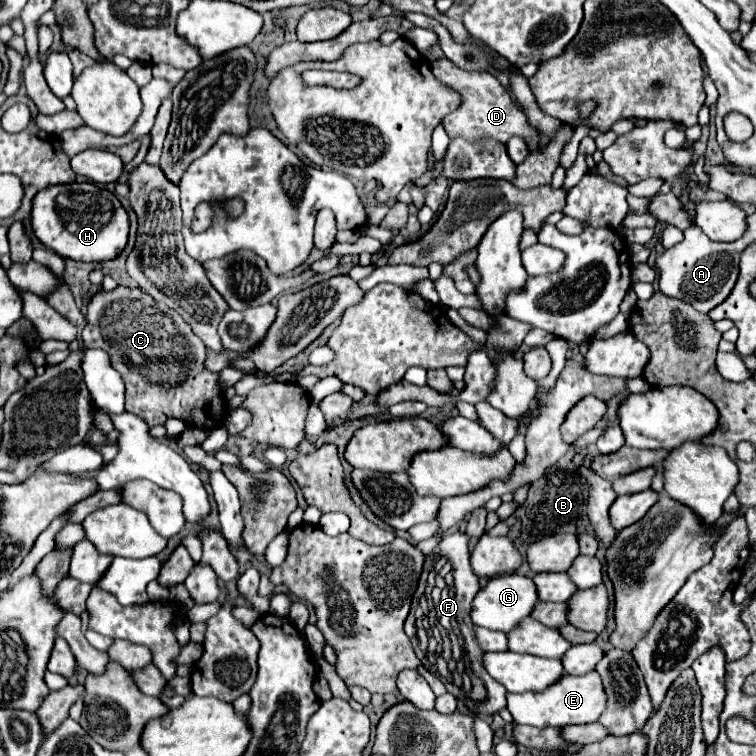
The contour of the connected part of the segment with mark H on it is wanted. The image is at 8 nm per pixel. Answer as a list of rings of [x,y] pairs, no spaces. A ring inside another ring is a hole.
[[[72,182],[44,188],[32,200],[32,230],[36,238],[62,258],[104,262],[116,258],[128,242],[128,214],[120,200],[92,182]]]

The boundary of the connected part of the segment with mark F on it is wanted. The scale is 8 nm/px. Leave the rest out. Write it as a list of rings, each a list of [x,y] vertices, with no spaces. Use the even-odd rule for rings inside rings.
[[[464,532],[446,534],[432,554],[424,558],[422,576],[412,596],[412,608],[406,618],[406,634],[422,666],[430,670],[448,692],[452,692],[474,718],[490,718],[506,708],[506,688],[492,680],[482,666],[482,650],[474,638],[470,620],[470,602],[480,590],[478,576],[470,566],[470,536]]]

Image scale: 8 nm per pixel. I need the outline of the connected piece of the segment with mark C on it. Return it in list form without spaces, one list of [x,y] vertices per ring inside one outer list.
[[[118,286],[112,292],[98,292],[88,304],[88,324],[82,332],[86,348],[102,348],[108,352],[112,366],[120,372],[126,384],[126,410],[142,416],[150,426],[164,424],[168,418],[178,418],[192,428],[212,430],[224,424],[228,416],[226,396],[220,388],[220,374],[206,372],[206,346],[184,322],[184,318],[162,302],[156,302],[140,288]]]

